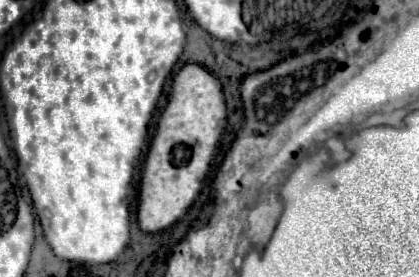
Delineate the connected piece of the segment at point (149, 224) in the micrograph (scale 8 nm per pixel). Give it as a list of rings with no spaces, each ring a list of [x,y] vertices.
[[[187,63],[173,79],[173,91],[161,113],[157,133],[145,157],[137,221],[141,231],[157,233],[171,227],[193,205],[201,179],[209,169],[213,151],[227,125],[221,83],[203,65]]]

